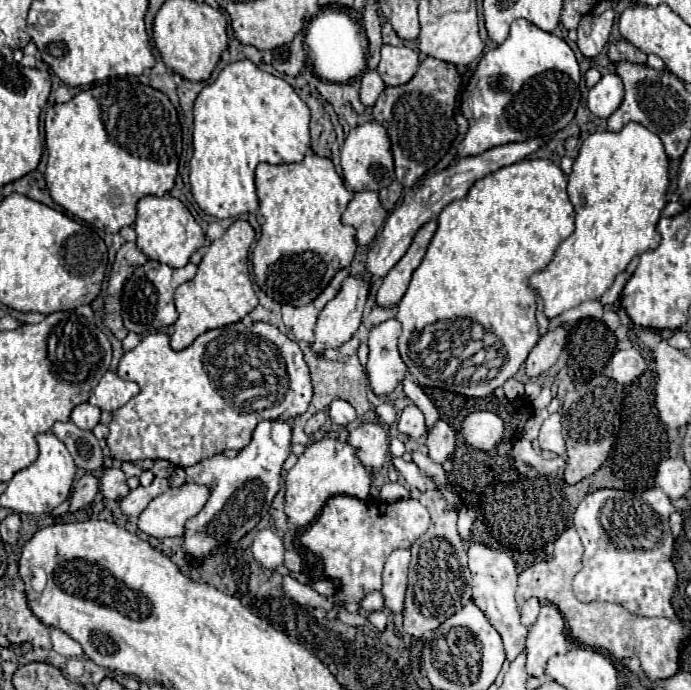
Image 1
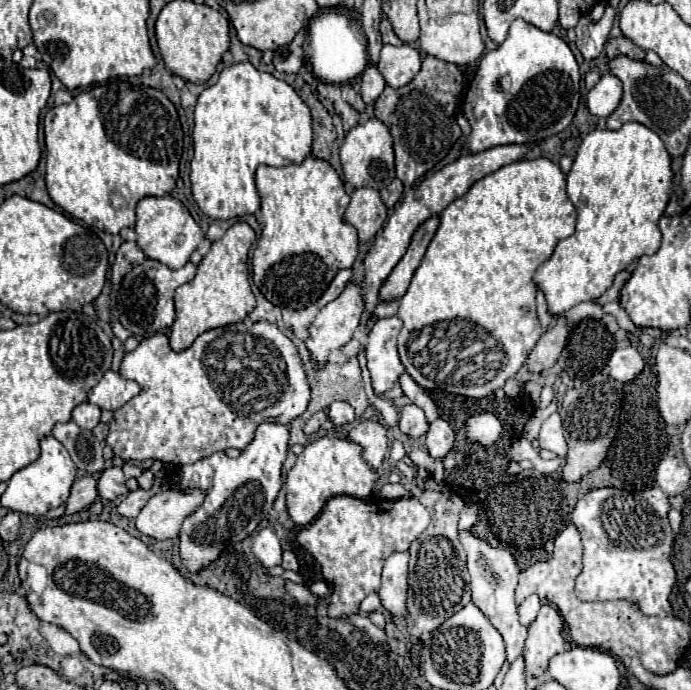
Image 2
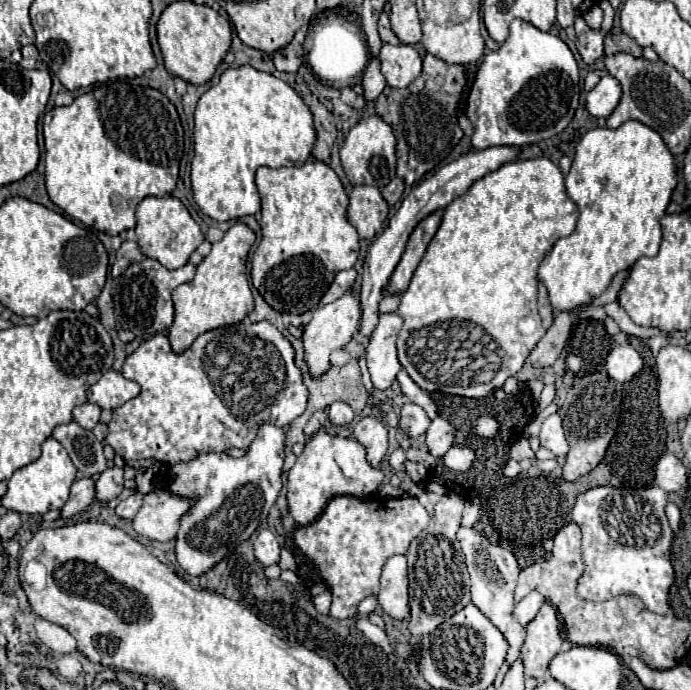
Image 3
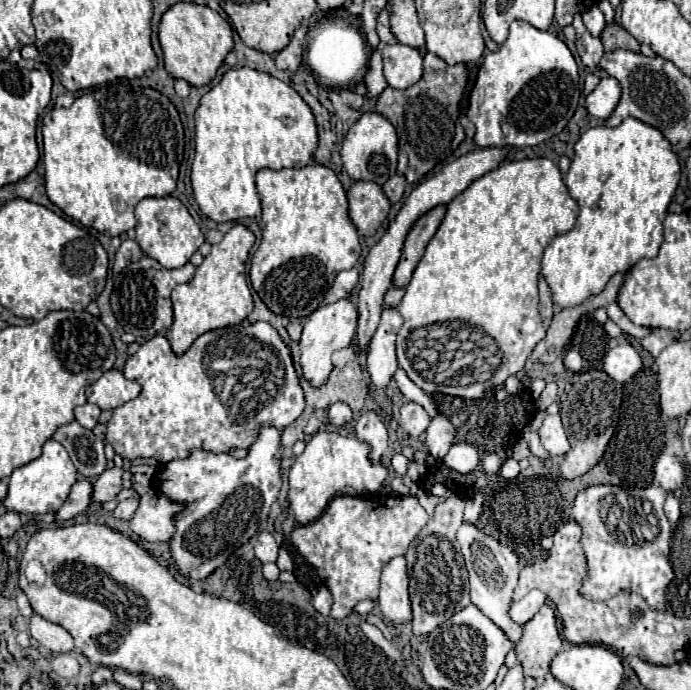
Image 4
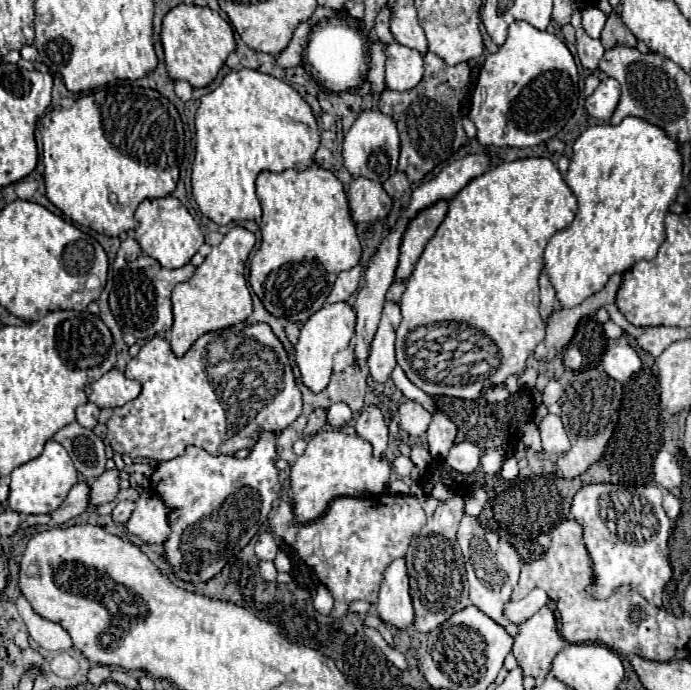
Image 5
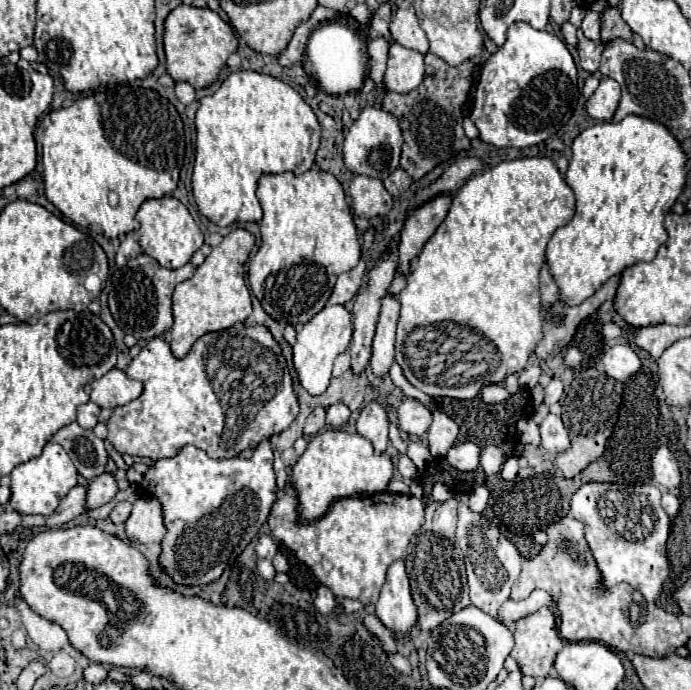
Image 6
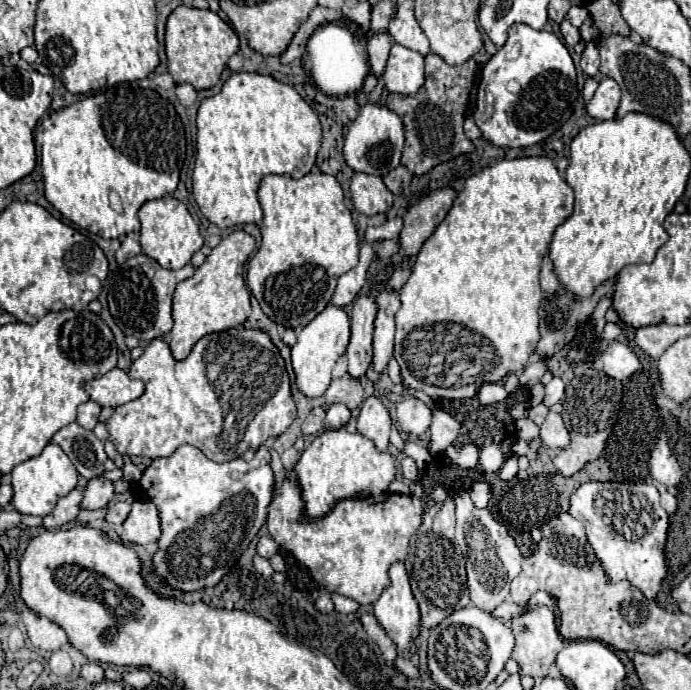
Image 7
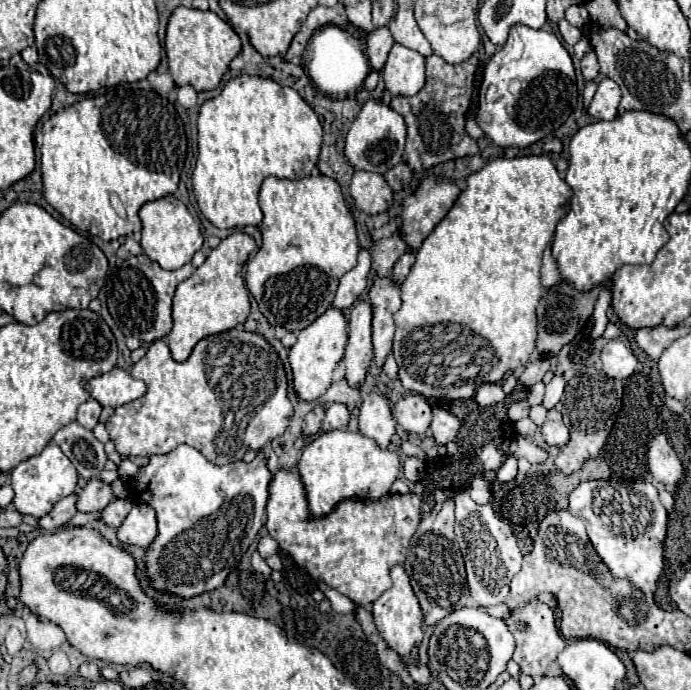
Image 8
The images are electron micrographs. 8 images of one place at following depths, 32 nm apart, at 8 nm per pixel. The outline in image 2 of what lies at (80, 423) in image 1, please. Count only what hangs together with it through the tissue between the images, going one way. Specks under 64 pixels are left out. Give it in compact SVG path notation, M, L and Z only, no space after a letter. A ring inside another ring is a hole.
M84 402L72 410L72 422L76 422L84 430L92 430L100 422L100 408Z

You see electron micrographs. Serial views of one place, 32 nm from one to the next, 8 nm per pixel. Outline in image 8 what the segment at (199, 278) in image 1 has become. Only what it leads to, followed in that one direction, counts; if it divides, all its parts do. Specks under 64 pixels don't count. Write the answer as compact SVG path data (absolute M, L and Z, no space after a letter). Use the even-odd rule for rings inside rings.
M234 232L228 238L224 238L206 258L206 262L196 268L196 272L178 284L172 304L172 318L174 326L168 334L168 346L172 352L172 358L178 362L184 362L196 342L210 334L226 332L230 328L236 328L238 324L244 324L250 314L250 300L248 290L244 284L244 262L248 260L250 252L256 248L254 238L244 232Z

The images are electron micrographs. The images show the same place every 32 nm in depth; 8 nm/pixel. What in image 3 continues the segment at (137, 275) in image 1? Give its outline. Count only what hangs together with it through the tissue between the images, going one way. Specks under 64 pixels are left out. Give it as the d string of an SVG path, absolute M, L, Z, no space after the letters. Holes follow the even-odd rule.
M144 258L140 264L132 264L126 274L114 280L112 302L114 302L116 322L124 330L134 332L138 338L150 338L162 330L168 330L174 320L172 290L184 282L190 282L194 278L194 272L196 266L192 262L188 262L178 270L168 270L158 260L152 258Z

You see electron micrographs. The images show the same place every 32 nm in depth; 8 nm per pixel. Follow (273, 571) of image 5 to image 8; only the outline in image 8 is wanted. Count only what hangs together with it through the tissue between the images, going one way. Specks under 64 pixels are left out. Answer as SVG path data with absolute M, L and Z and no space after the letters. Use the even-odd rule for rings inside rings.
M257 550L254 551L251 557L251 564L255 571L261 573L264 577L269 577L272 573L272 569L266 563Z

